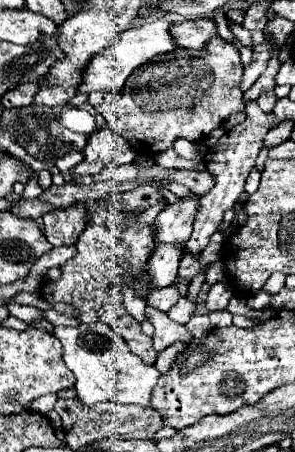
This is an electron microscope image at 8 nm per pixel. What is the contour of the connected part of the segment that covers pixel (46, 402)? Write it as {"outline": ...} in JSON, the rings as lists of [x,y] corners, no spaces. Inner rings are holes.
{"outline":[[[46,394],[38,400],[34,400],[34,404],[30,404],[30,410],[36,410],[40,414],[48,414],[52,408],[54,408],[54,402],[56,402],[56,394]]]}

